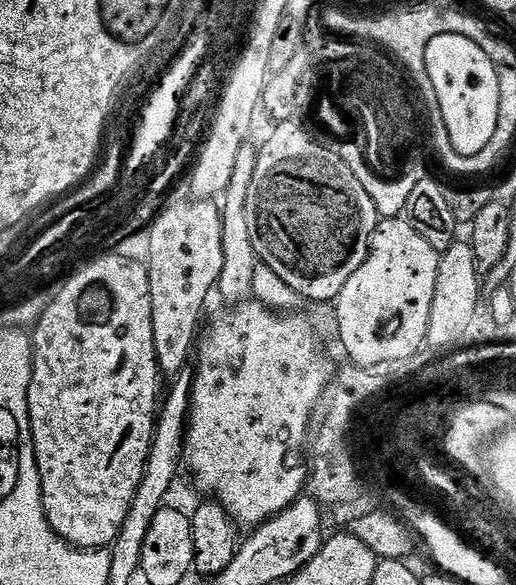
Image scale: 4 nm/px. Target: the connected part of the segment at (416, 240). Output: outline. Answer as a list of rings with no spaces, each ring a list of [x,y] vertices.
[[[399,218],[399,220],[383,219],[374,228],[374,233],[370,236],[370,249],[360,266],[360,270],[356,270],[356,274],[352,274],[352,278],[348,278],[348,282],[344,282],[344,290],[340,290],[336,301],[336,307],[338,307],[338,336],[342,339],[343,350],[351,356],[349,359],[358,367],[374,369],[378,363],[396,362],[398,359],[408,358],[410,355],[416,355],[426,344],[428,318],[432,310],[432,298],[436,294],[436,274],[438,273],[438,261],[440,259],[439,249],[434,249],[426,240],[429,239],[405,218]]]

